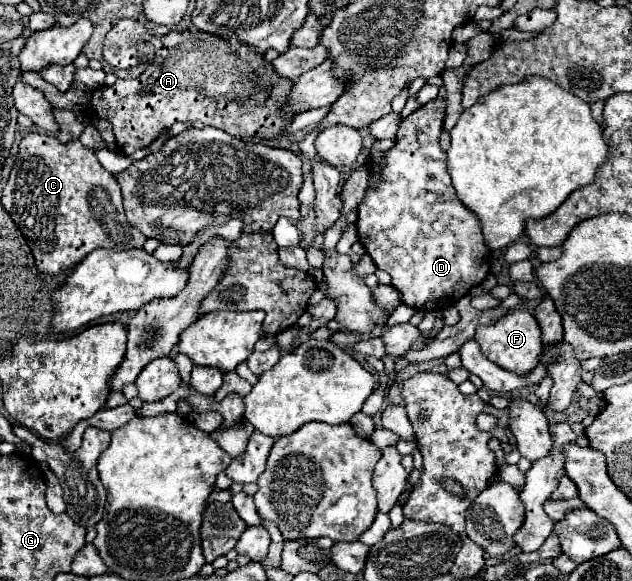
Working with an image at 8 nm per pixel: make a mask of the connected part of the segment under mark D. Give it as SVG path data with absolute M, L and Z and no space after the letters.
M436 97L402 119L396 143L384 153L380 177L376 177L374 185L368 187L366 197L358 207L356 221L360 243L374 259L376 267L392 277L392 287L400 291L406 305L414 309L418 307L422 311L444 309L462 297L462 257L490 257L490 249L480 239L478 217L458 199L452 179L446 171L446 153L438 145L444 115L446 99Z

